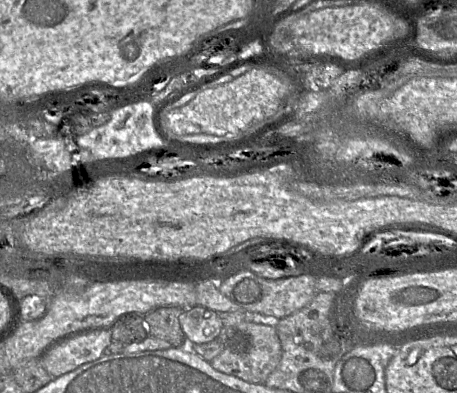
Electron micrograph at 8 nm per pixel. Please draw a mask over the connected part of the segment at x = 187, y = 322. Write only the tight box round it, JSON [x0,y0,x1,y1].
[180,305,223,345]

